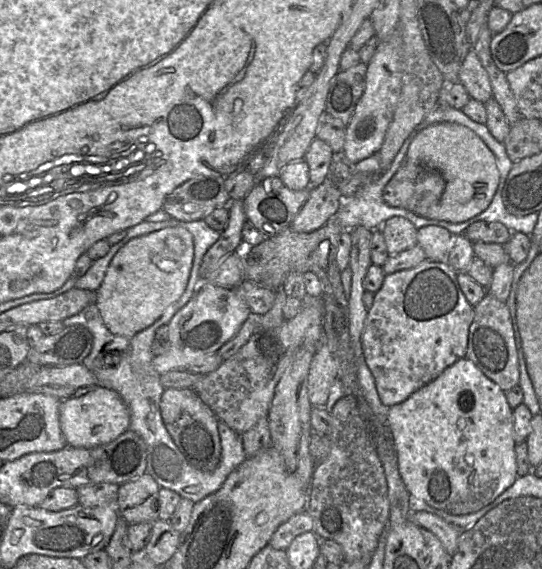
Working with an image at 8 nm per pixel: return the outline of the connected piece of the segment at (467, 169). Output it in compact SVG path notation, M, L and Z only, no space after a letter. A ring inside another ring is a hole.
M441 123L420 131L409 145L404 165L418 165L438 171L445 181L439 202L422 217L460 223L485 211L490 205L499 183L495 156L479 136L459 124Z

